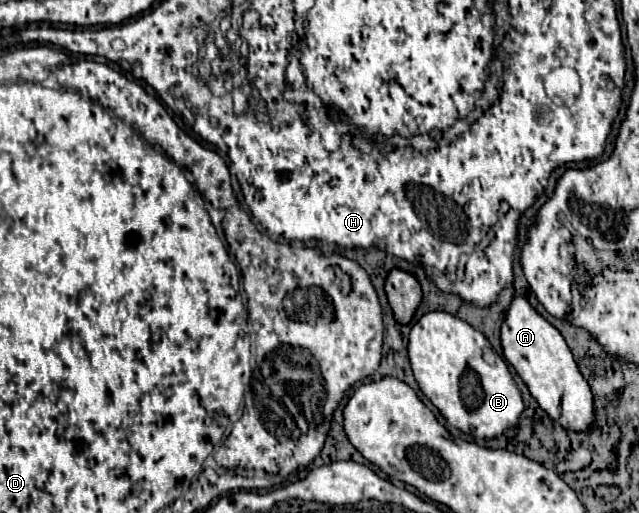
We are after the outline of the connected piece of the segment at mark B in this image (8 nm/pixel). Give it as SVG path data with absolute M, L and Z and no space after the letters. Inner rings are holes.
M428 311L412 325L408 335L408 359L420 391L446 417L446 421L474 437L496 437L506 427L518 425L524 403L508 365L494 353L494 363L482 357L488 339L470 323L446 313Z

